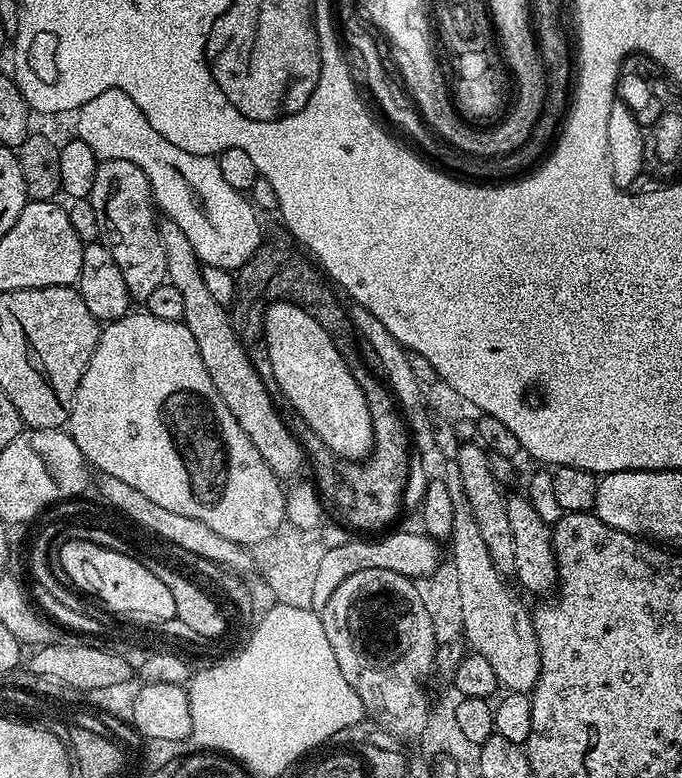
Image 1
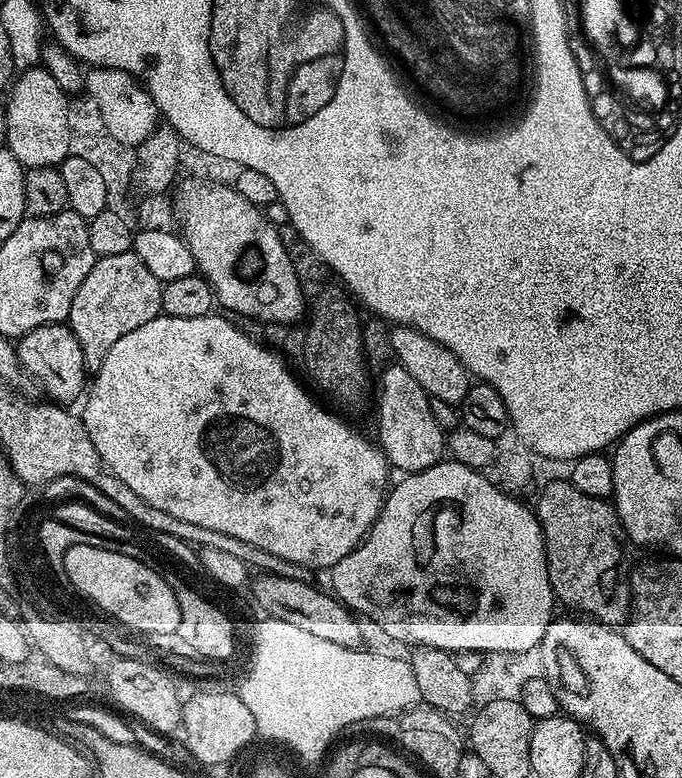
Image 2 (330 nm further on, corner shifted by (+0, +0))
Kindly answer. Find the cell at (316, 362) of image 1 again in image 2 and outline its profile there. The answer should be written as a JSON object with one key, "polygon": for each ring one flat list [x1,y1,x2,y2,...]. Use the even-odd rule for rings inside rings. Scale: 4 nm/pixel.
{"polygon":[[213,178,181,179,175,185,175,192,174,211,179,235,183,236,186,246,190,246,190,254,194,254,196,272,211,286,215,303,220,308,229,308,238,314,249,315,264,324,295,325,299,316,305,315,306,295,301,288,302,276,296,273,297,265,293,257,286,254,286,246,282,246,280,228,269,222,261,209,246,202,246,198,238,194,235,186,220,184]]}

